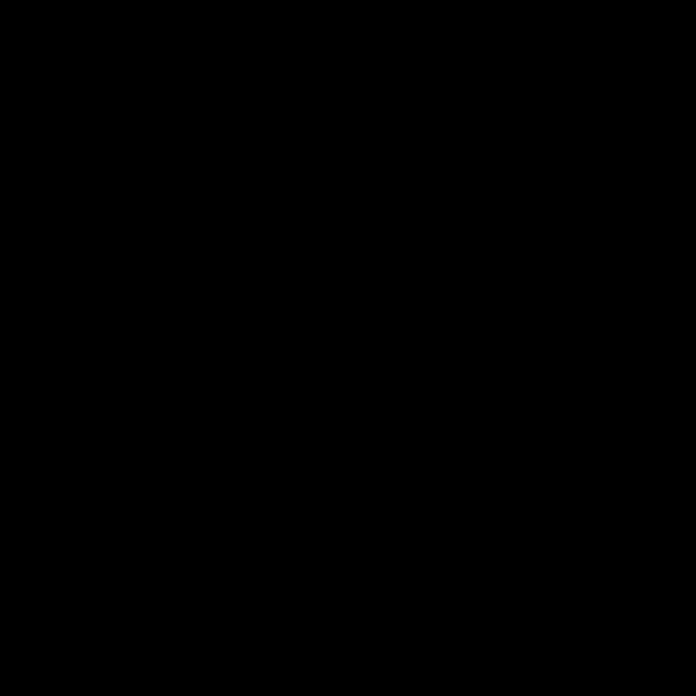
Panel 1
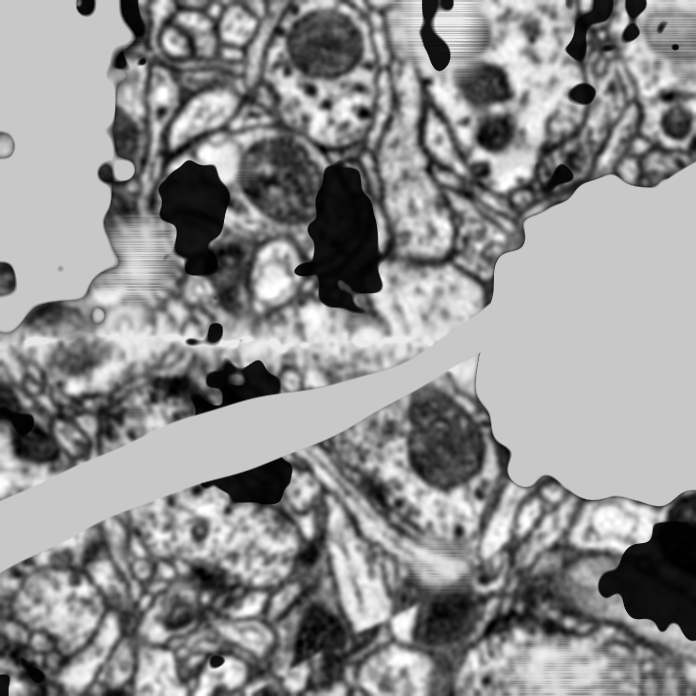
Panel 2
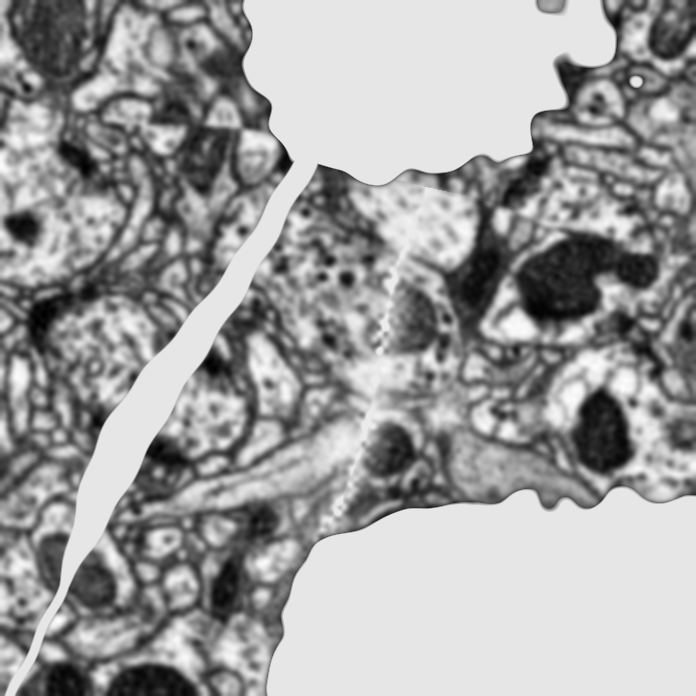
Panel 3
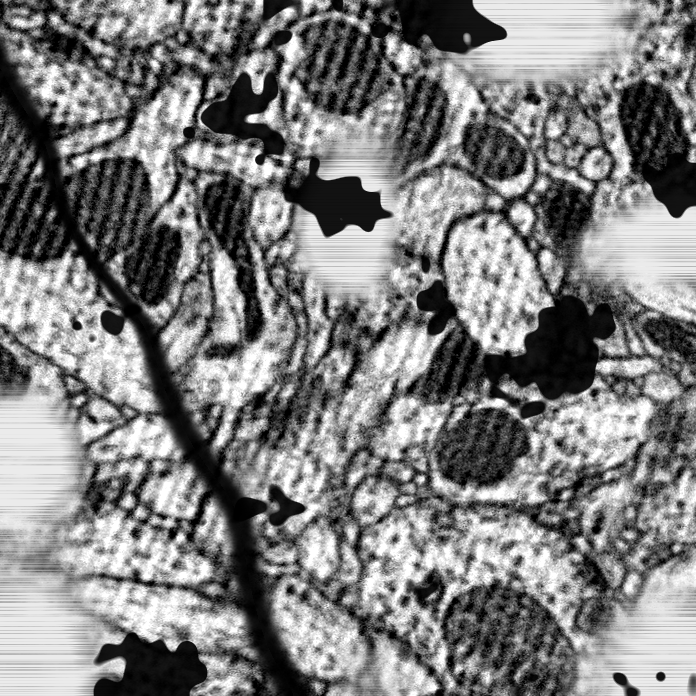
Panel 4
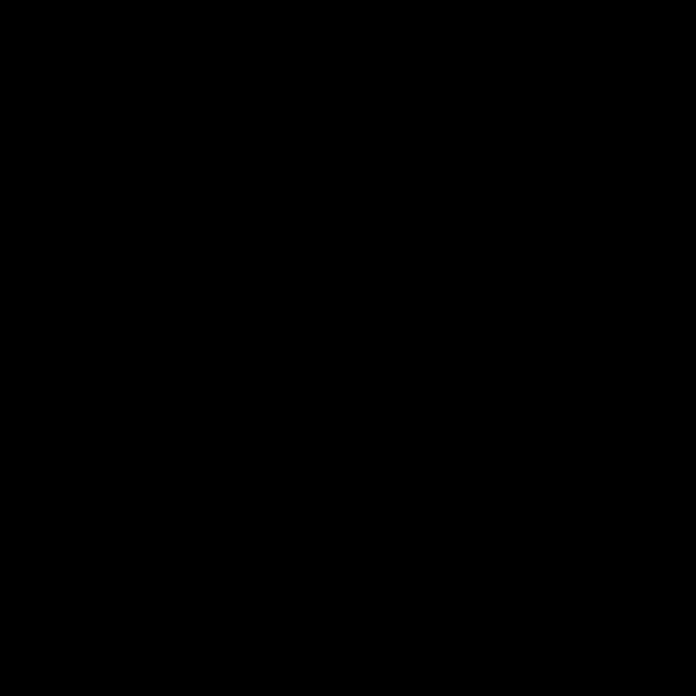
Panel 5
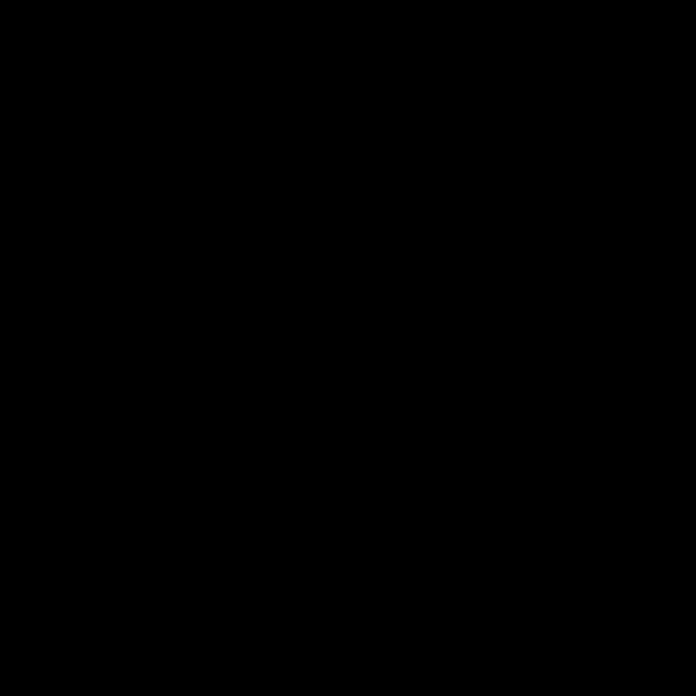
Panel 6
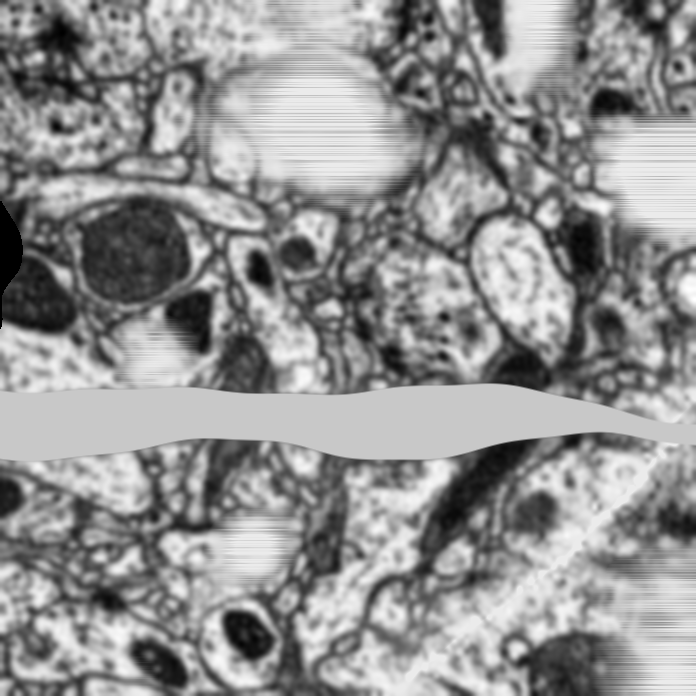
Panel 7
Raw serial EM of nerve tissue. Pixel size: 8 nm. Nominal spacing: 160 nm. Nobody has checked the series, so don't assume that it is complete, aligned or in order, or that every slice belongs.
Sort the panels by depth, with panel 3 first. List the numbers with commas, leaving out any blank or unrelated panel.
3, 2, 7, 4

